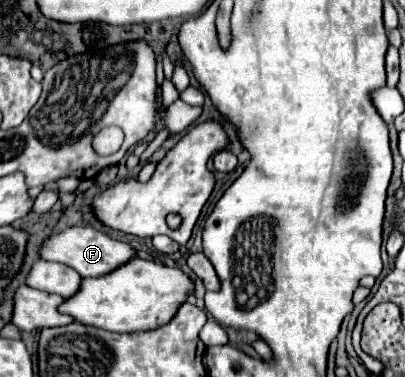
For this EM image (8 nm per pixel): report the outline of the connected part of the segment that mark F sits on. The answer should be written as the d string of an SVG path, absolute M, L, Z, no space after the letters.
M79 226L79 228L67 228L59 234L51 234L41 248L43 260L53 260L53 262L63 262L71 268L75 268L83 278L97 278L113 272L115 268L121 268L123 264L131 262L137 258L137 250L131 244L113 240L111 236L89 228L89 226Z

